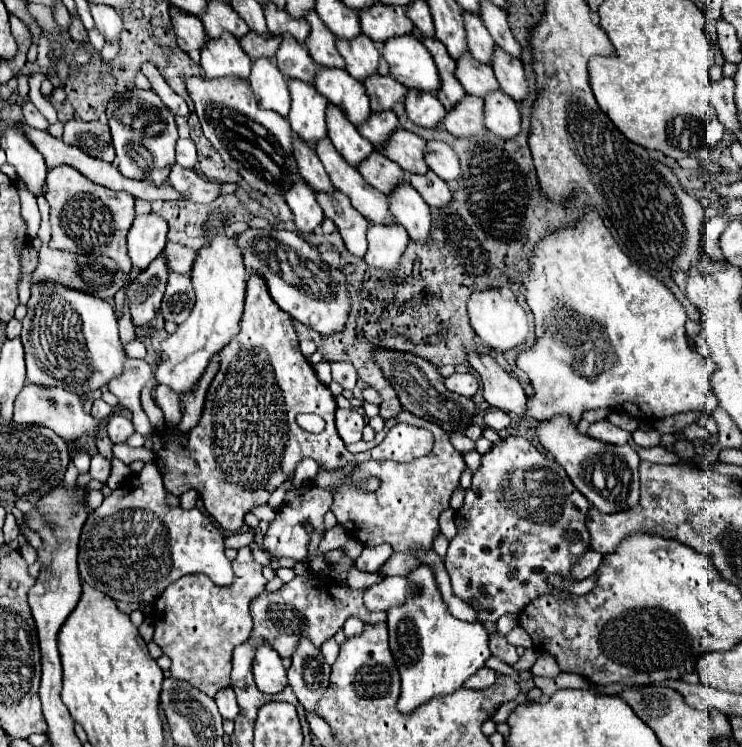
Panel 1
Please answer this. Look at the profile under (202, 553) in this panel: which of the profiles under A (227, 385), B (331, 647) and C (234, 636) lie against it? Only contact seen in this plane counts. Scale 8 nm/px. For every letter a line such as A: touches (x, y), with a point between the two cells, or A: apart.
A: touches (161, 476)
B: apart
C: touches (199, 573)

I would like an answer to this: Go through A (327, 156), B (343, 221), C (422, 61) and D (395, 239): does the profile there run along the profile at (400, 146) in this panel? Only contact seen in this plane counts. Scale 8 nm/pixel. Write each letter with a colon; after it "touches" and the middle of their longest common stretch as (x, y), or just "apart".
A: apart
B: apart
C: apart
D: apart

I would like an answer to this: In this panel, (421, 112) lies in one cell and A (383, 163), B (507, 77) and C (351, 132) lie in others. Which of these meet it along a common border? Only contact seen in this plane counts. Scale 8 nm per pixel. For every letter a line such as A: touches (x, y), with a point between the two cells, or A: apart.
A: apart
B: apart
C: apart

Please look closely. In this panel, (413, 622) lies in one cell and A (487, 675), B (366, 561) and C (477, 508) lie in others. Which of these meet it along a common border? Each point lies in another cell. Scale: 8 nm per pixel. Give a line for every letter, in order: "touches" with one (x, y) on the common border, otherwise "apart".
A: touches (472, 674)
B: apart
C: touches (481, 623)

